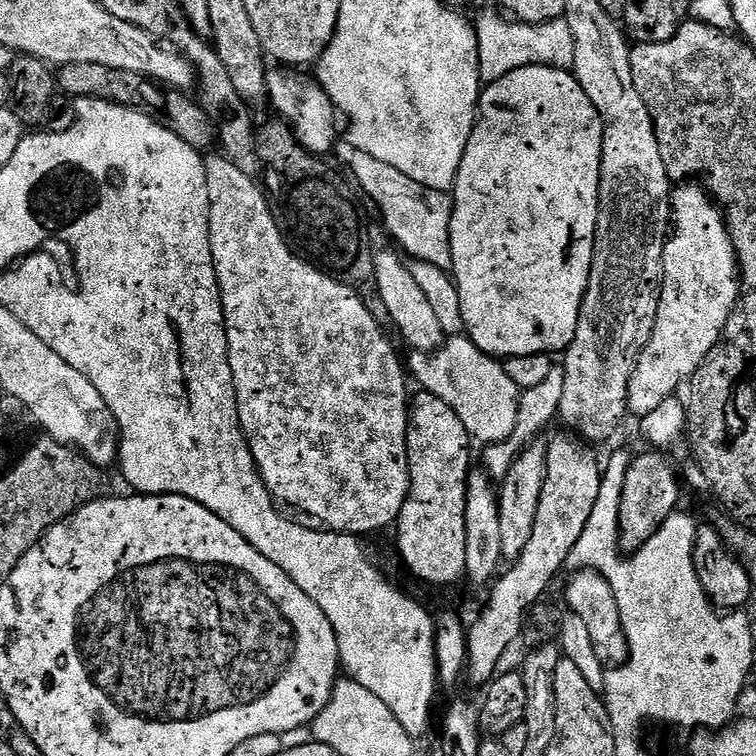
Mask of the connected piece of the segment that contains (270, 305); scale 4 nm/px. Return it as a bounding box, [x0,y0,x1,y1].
[204,154,412,538]

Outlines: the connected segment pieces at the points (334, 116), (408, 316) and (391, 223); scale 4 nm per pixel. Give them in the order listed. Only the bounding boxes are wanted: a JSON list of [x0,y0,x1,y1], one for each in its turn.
[[268,66,338,154],[374,250,446,352],[351,151,451,270]]

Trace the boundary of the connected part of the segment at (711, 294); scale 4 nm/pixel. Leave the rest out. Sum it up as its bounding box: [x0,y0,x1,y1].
[628,182,742,418]

